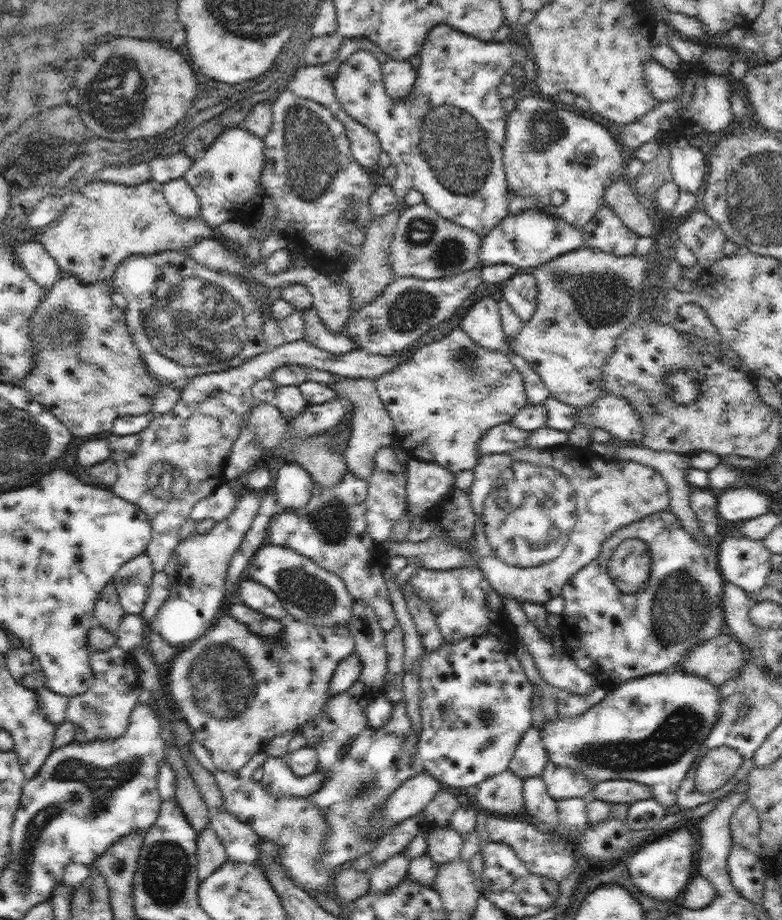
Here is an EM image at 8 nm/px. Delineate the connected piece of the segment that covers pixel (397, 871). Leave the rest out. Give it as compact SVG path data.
M405 851L395 854L386 862L368 870L369 891L388 892L407 877L410 859Z

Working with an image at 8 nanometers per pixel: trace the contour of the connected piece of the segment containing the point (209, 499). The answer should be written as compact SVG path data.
M226 482L220 484L217 489L202 500L199 500L192 509L192 520L212 518L212 520L224 521L236 506L238 497L230 489Z

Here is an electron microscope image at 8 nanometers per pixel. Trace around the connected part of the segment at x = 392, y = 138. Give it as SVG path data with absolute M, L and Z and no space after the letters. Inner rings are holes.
M438 24L430 30L424 41L422 50L419 52L421 65L417 68L417 79L415 80L413 89L408 96L399 98L398 100L392 100L391 96L388 96L387 90L383 85L383 74L381 73L380 61L374 54L368 51L358 50L350 54L349 57L346 57L346 60L336 71L336 78L333 82L335 96L339 100L339 106L354 118L354 120L357 120L360 124L366 125L366 128L369 128L379 139L382 150L388 153L388 156L392 160L392 165L396 167L398 171L396 180L390 183L398 201L400 201L400 198L406 196L410 188L416 188L416 190L422 193L424 203L436 211L436 213L440 214L440 217L446 218L446 220L454 222L464 228L473 230L481 237L485 237L496 225L500 225L506 216L509 216L511 194L505 178L503 162L503 146L506 138L505 128L507 116L504 110L499 109L496 105L496 92L502 77L507 72L510 72L510 68L517 62L521 63L522 66L522 62L529 56L528 46L524 40L523 43L521 41L514 42L511 39L501 43L484 42L479 38L460 32L448 24Z

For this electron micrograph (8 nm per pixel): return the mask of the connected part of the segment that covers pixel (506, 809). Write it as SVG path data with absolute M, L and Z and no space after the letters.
M506 770L478 785L476 802L487 810L502 814L524 814L523 778Z

